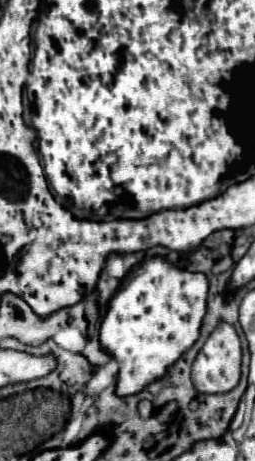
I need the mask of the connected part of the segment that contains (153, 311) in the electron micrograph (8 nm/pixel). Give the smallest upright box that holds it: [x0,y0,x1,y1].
[101,257,207,397]

